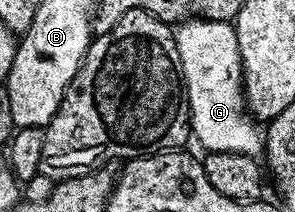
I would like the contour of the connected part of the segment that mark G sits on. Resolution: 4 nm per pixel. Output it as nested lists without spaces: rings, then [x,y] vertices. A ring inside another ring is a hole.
[[[189,18],[175,28],[181,78],[195,140],[210,152],[242,152],[256,157],[263,148],[263,132],[247,111],[236,27],[223,20]]]

